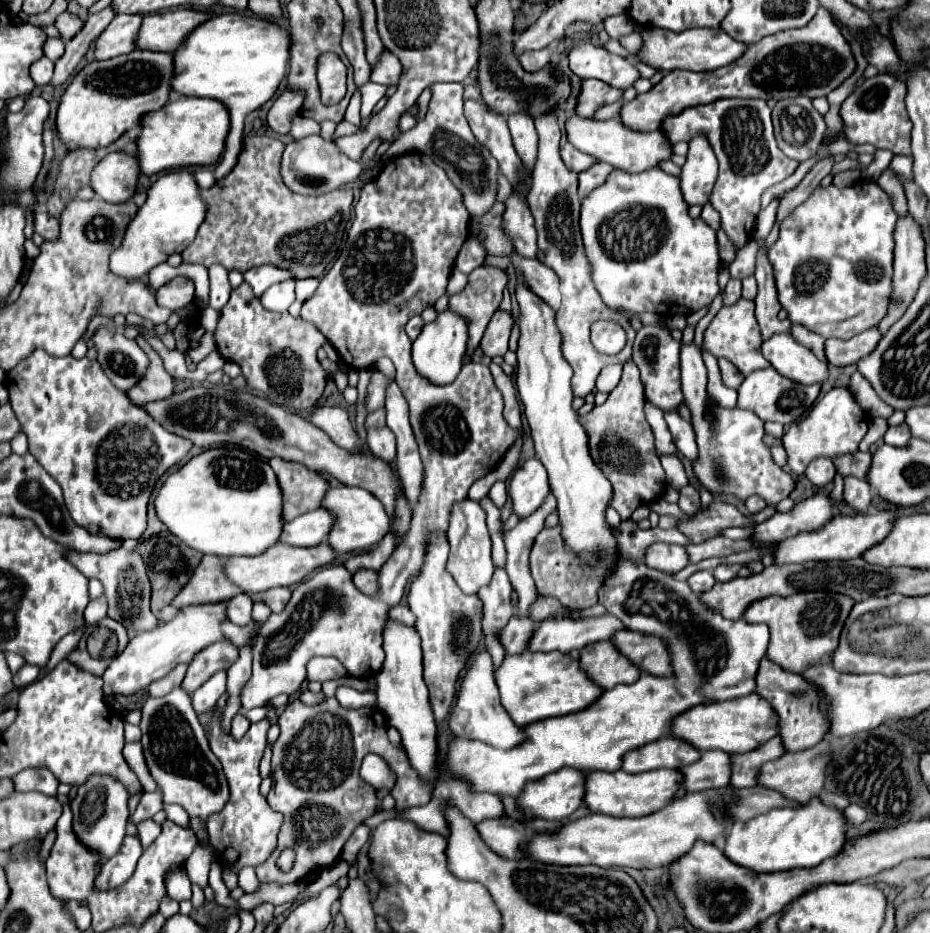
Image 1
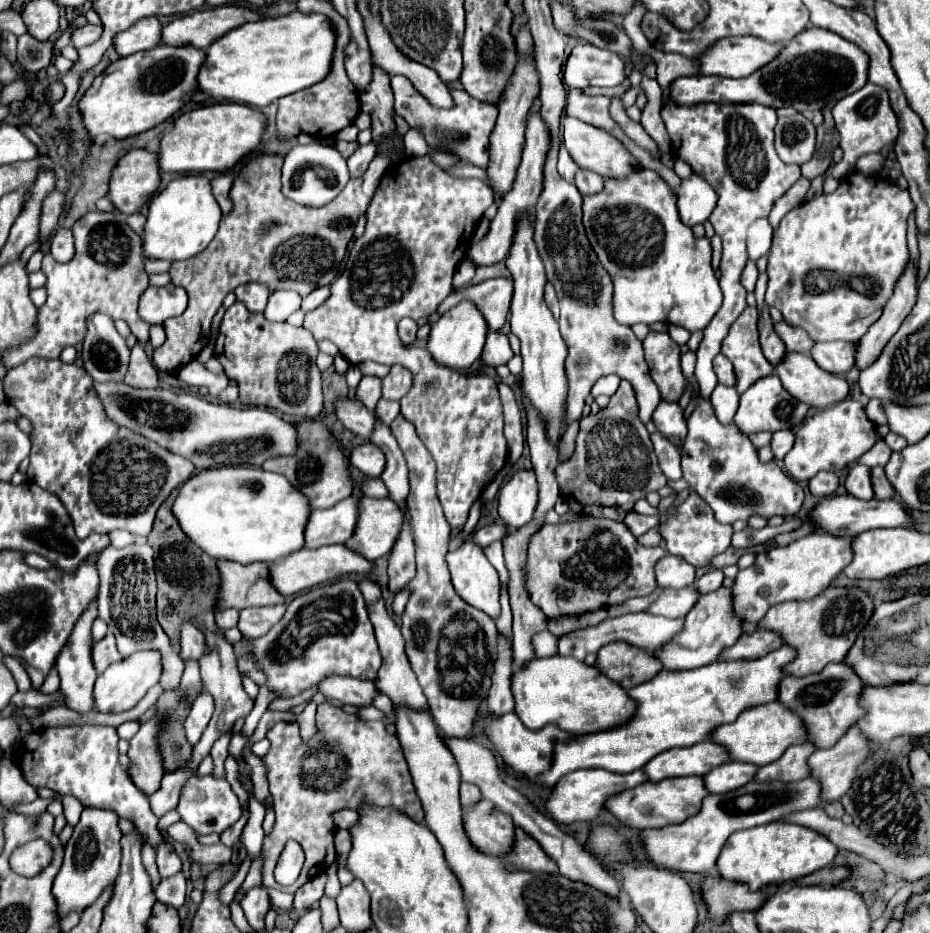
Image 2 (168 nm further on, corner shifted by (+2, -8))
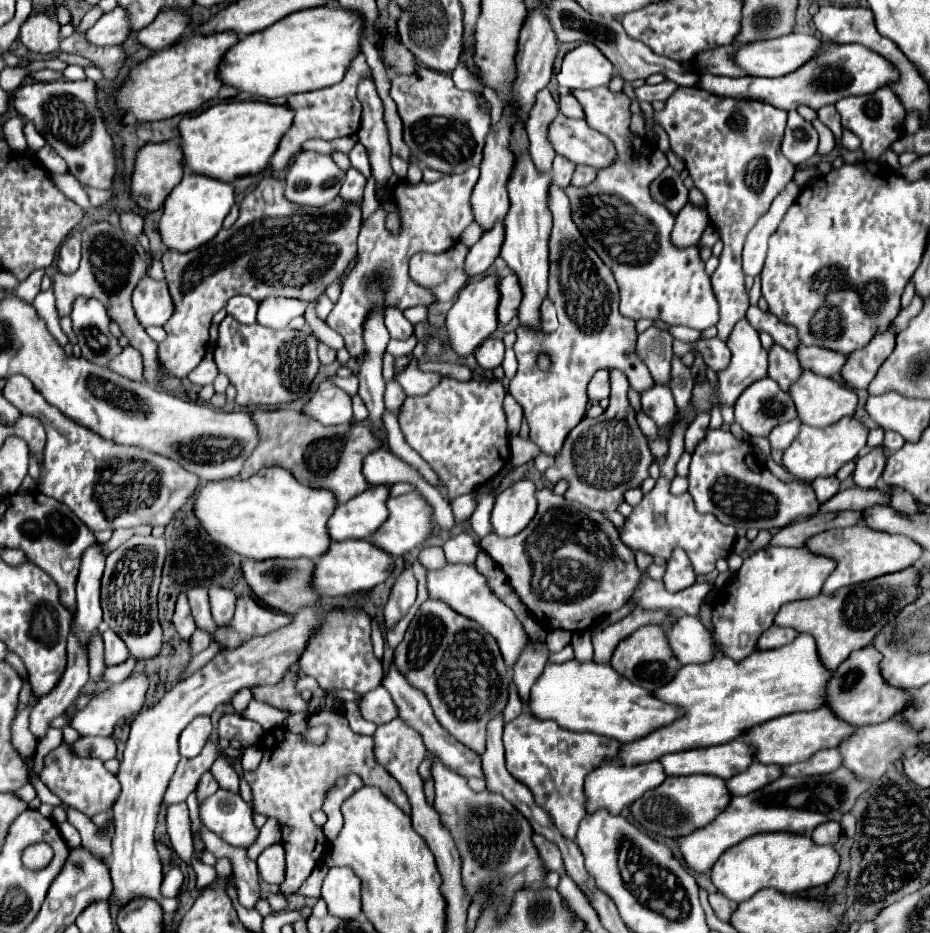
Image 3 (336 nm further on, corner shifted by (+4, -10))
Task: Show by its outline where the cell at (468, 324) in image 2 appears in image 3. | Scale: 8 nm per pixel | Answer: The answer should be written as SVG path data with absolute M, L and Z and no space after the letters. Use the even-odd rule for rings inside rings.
M485 276L477 282L469 282L457 296L455 304L447 314L449 344L459 356L471 354L485 338L497 328L497 306L499 306L499 276Z

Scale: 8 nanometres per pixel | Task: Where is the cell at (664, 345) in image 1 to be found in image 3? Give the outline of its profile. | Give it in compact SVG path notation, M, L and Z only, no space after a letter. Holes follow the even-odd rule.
M651 326L643 334L639 334L637 356L649 368L649 372L657 384L669 384L671 358L673 358L671 344L673 344L671 334L667 330L659 330L655 326Z

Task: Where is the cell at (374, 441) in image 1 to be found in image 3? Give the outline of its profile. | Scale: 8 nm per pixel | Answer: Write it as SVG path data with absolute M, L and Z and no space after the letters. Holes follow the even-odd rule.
M323 380L319 384L315 394L303 404L301 412L325 426L353 422L351 396L329 380Z

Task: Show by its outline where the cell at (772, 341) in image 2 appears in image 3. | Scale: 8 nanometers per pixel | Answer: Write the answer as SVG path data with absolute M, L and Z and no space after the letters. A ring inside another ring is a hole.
M775 344L769 352L769 378L773 378L783 392L789 392L791 384L801 378L801 366L795 352L787 352Z

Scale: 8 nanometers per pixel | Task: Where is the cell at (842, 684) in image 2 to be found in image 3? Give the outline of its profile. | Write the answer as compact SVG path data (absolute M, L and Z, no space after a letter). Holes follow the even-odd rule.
M861 648L857 652L853 652L833 674L833 678L827 684L827 706L831 706L831 710L851 722L853 726L867 726L867 724L879 724L883 720L895 718L897 714L901 714L903 710L907 710L913 700L911 694L903 688L893 688L891 684L887 684L887 680L881 676L881 654L873 648Z

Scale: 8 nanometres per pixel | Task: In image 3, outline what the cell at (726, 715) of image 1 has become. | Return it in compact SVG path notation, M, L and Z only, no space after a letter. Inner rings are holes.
M819 708L813 712L797 712L787 714L783 718L775 718L771 722L759 724L751 728L743 740L749 744L755 744L755 758L763 764L777 764L777 766L789 766L795 762L809 760L815 752L823 748L837 748L843 740L853 736L857 726L851 726L849 722L837 718L831 708Z

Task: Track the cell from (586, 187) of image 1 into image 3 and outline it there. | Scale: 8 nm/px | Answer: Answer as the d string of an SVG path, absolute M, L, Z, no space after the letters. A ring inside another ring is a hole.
M577 166L575 172L573 172L571 184L573 186L587 186L587 184L591 184L595 180L595 174L597 174L597 170L591 168L591 166Z

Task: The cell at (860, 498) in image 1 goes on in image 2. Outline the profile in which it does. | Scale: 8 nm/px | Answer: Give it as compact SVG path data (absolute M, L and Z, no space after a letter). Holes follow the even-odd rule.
M855 464L845 480L845 488L851 496L861 498L861 500L871 500L873 498L873 488L869 482L869 466Z

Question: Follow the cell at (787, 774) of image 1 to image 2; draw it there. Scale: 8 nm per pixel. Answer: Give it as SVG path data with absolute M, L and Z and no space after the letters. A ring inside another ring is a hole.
M851 726L847 730L847 734L843 738L839 738L839 742L827 750L815 750L809 760L807 760L807 766L809 766L809 772L811 772L811 778L815 778L819 784L821 784L821 800L827 804L827 802L833 802L833 800L839 800L841 794L845 794L845 790L849 790L851 782L853 782L853 774L857 770L857 766L871 754L871 742L867 738L863 738L859 734L859 730L855 726Z

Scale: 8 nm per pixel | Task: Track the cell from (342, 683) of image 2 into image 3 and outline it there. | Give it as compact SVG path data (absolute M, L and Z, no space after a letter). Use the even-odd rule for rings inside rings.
M383 686L375 688L375 692L363 694L363 698L359 702L359 708L361 708L363 718L377 724L377 726L385 724L389 720L395 720L399 716L399 710L393 704L391 694Z

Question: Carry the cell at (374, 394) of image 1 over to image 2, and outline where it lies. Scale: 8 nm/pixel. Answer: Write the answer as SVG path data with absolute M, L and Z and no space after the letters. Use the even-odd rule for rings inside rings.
M393 366L391 372L383 378L383 398L385 400L401 400L405 390L409 390L409 370L401 366Z

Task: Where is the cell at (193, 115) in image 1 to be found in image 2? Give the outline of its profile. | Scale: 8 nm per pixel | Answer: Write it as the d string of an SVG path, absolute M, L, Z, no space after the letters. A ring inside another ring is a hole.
M213 102L203 108L193 108L175 118L169 132L163 134L159 144L159 170L161 172L227 172L245 154L259 146L265 116L243 104Z

